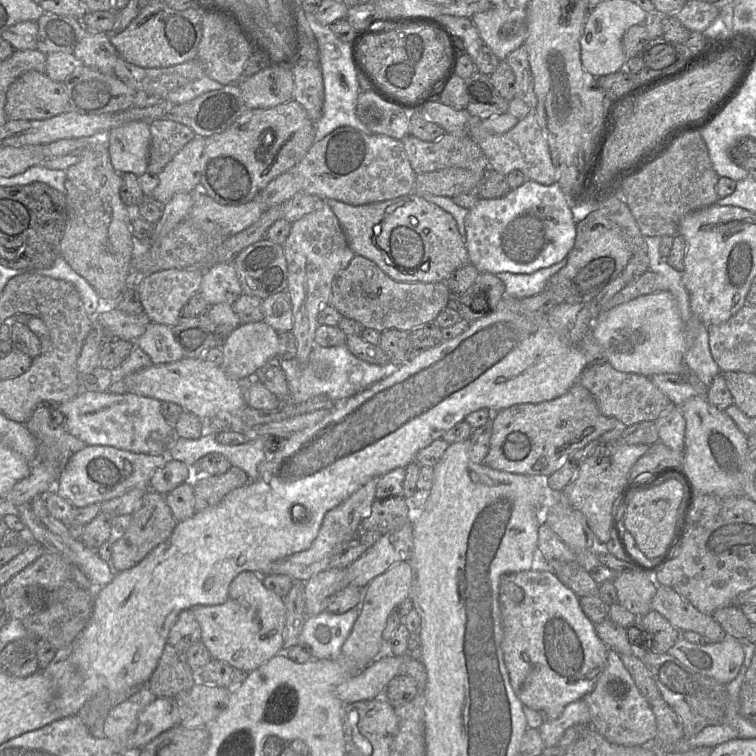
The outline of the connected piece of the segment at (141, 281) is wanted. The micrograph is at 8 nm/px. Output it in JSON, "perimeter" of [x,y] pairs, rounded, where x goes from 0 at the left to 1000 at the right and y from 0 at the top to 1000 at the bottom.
{"perimeter":[[[262,352],[247,354],[226,354],[189,364],[180,370],[181,385],[189,406],[189,413],[200,426],[230,433],[238,422],[241,407],[249,397],[263,386],[267,376],[269,357]]]}

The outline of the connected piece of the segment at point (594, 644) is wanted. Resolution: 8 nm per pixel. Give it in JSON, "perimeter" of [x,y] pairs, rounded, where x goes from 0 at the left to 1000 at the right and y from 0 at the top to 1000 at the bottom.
{"perimeter":[[[704,751],[698,755],[676,757],[665,759],[660,771],[660,800],[664,813],[665,845],[663,858],[665,864],[667,878],[672,889],[676,909],[689,927],[689,930],[701,938],[714,942],[721,951],[734,951],[741,947],[746,937],[762,926],[770,925],[779,918],[790,903],[792,896],[799,888],[806,857],[791,843],[787,835],[787,827],[775,816],[766,798],[766,790],[729,757]]]}

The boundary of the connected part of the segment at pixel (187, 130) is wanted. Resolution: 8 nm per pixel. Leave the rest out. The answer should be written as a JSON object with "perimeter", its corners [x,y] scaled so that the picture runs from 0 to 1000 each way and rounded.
{"perimeter":[[[224,157],[202,159],[197,167],[200,189],[194,226],[209,231],[259,177],[251,168]]]}

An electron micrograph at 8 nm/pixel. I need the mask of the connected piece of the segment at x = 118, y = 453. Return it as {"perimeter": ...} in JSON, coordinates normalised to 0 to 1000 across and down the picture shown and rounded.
{"perimeter":[[[115,589],[93,604],[69,649],[102,672],[136,665],[176,646],[197,644],[204,624],[217,618],[224,607],[217,602],[201,603],[146,590]]]}

